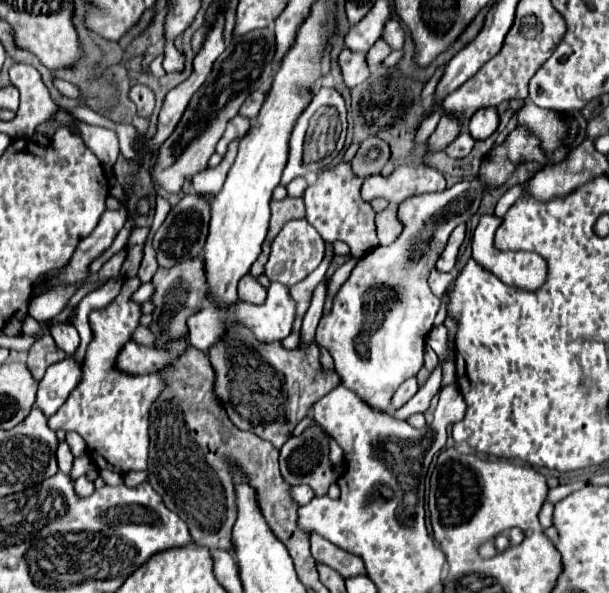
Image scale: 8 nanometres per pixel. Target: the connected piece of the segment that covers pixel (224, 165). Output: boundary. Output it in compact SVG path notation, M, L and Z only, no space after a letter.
M235 139L235 141L229 143L227 153L225 153L223 161L217 167L207 167L207 169L199 171L197 175L193 175L191 181L193 181L193 189L197 193L209 195L209 197L215 197L215 193L219 193L219 189L223 187L223 181L227 177L227 171L235 161L235 155L237 155L237 149L239 149L239 141L241 139Z

